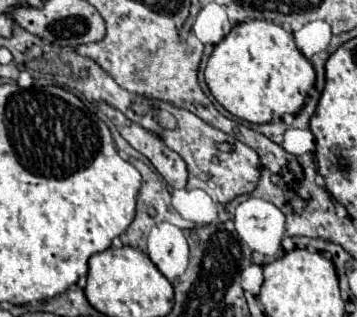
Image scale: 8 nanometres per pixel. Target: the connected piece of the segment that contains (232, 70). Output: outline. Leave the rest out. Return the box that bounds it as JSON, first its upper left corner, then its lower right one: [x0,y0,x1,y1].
[204,21,316,123]

